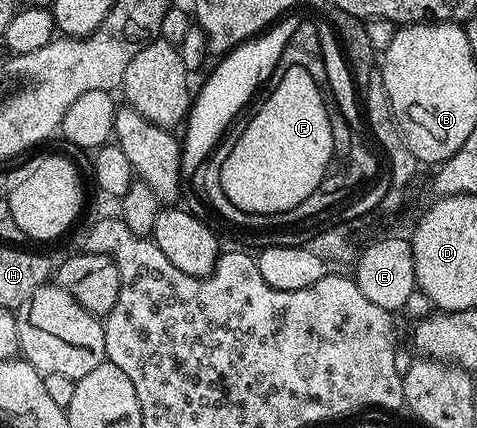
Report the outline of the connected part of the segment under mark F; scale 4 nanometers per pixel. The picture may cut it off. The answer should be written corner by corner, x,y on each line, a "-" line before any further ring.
297,73
284,77
282,91
272,89
269,96
261,103
260,110
249,116
242,139
234,143
234,151
218,167
226,199
249,215
288,215
329,175
328,164
334,160
326,103
318,100
309,77

